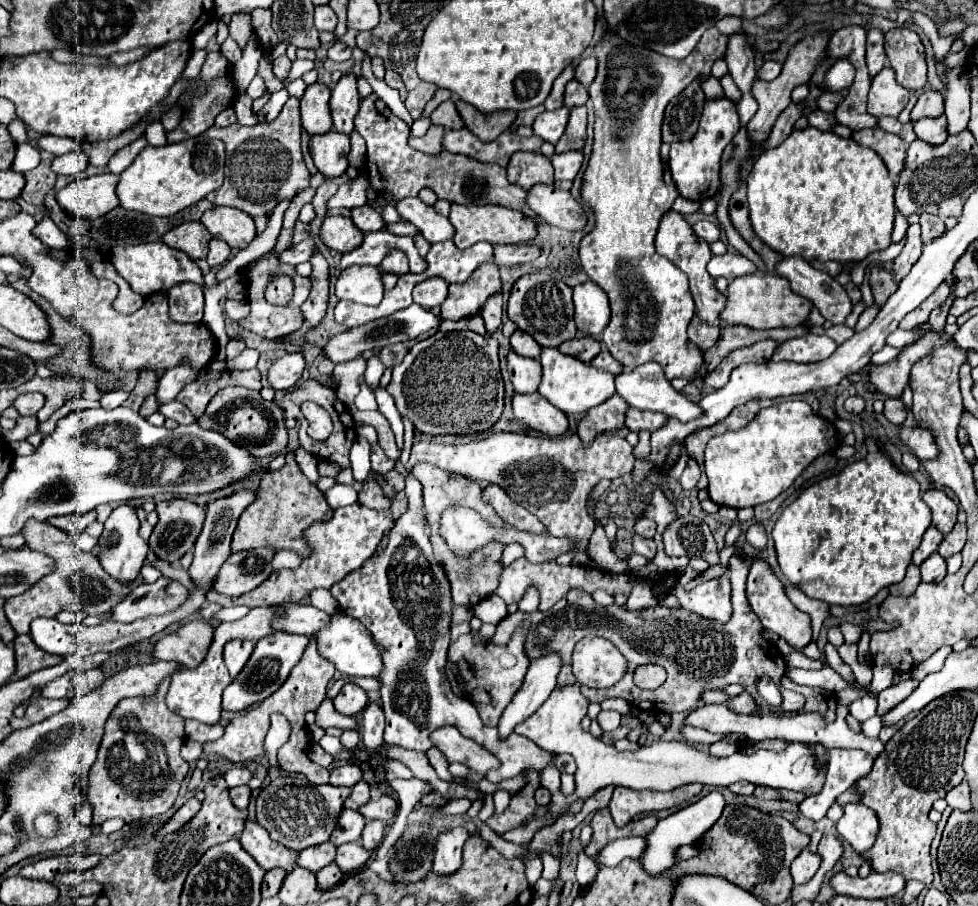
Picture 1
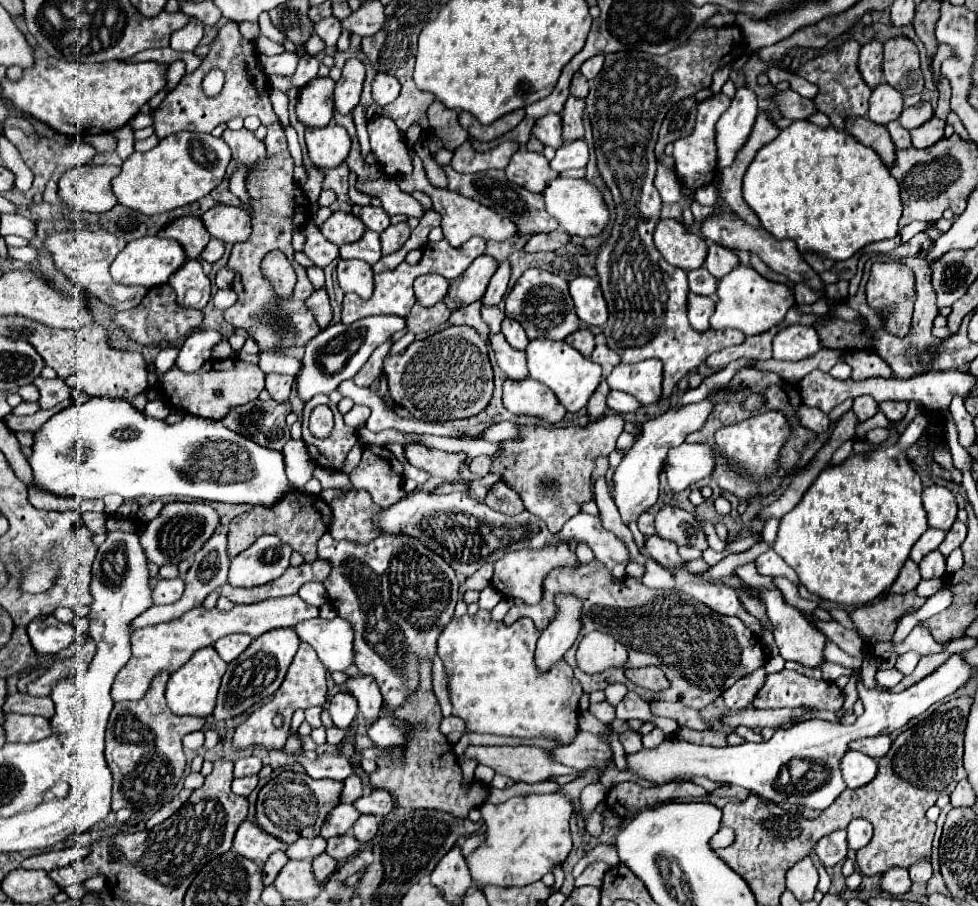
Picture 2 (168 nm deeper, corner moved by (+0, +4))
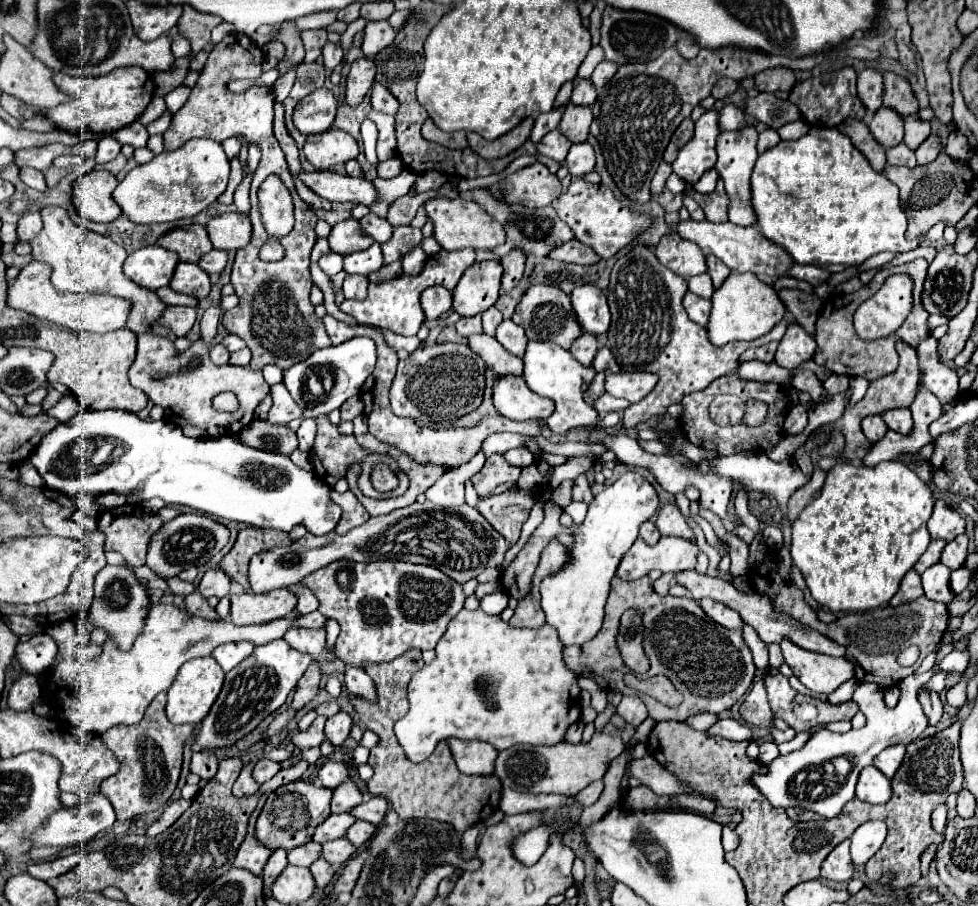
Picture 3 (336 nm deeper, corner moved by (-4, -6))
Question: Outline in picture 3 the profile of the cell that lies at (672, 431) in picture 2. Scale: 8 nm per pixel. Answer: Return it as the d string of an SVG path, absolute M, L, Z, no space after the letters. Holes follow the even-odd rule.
M637 470L625 472L589 504L587 518L575 534L571 562L541 582L541 608L547 616L547 624L559 632L563 646L581 646L599 632L605 614L605 600L609 594L609 582L615 576L619 558L635 542L639 526L653 518L657 510L659 496L651 482L647 482Z

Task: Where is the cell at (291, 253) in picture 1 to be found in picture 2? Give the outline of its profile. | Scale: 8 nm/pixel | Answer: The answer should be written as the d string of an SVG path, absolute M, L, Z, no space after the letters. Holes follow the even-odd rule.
M309 220L303 226L303 234L307 234L307 242L305 242L305 254L315 262L315 266L325 268L329 266L337 256L339 256L339 248L335 244L331 244L321 230L315 226L313 220Z

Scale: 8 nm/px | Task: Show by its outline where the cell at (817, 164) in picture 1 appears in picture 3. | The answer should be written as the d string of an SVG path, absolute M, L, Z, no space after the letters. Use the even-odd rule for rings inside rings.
M811 128L803 138L781 140L775 148L763 152L751 174L751 202L765 238L781 244L795 262L827 266L831 272L859 266L879 252L908 252L925 240L925 236L913 241L905 238L907 216L899 204L899 188L871 170L867 158L837 128Z

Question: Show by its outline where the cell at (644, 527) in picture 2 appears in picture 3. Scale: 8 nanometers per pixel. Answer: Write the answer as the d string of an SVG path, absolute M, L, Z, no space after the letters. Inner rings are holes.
M647 520L643 526L641 526L641 530L639 530L639 536L649 544L649 546L655 546L657 542L659 542L659 538L661 538L661 534L659 534L659 530L657 530L657 526L651 522L651 520Z

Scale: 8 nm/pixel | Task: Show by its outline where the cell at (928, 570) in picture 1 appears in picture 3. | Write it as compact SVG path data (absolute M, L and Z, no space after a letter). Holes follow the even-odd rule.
M941 562L929 566L921 578L923 578L923 590L925 596L931 600L939 600L939 602L951 602L953 600L953 590L949 586L949 574L951 570L947 566L943 566Z

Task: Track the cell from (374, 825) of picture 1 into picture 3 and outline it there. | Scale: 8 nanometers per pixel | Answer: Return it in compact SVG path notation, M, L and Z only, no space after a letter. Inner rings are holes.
M357 820L349 830L347 830L347 838L357 846L357 848L363 848L371 836L375 834L375 826L369 824L369 822L363 822L363 820Z

